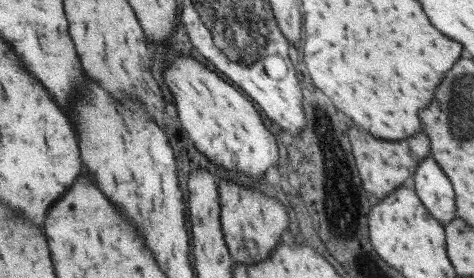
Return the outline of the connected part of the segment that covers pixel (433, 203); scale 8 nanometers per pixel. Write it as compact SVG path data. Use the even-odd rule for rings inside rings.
M431 156L417 166L409 184L441 224L447 224L455 218L455 194L451 182Z

